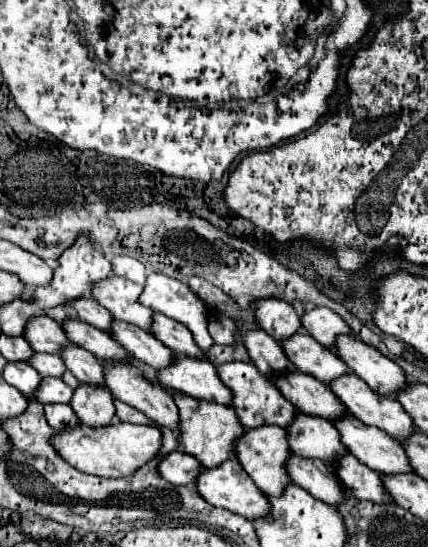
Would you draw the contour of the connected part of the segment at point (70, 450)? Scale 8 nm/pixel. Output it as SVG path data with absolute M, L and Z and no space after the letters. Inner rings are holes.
M121 422L117 426L111 424L109 428L97 430L79 424L77 428L65 428L61 434L55 434L53 446L69 464L81 472L101 478L129 478L159 454L161 430L157 426L137 426L129 422Z

